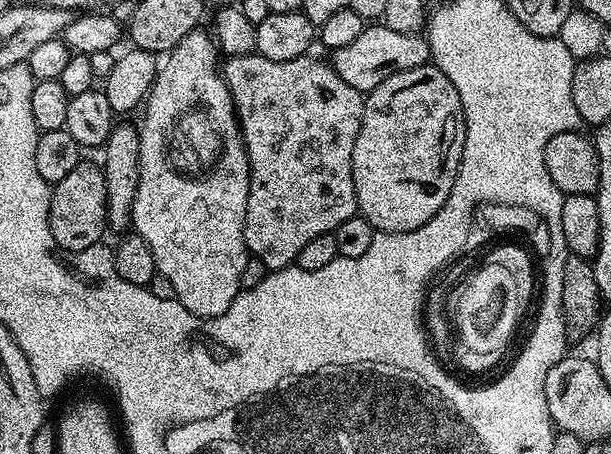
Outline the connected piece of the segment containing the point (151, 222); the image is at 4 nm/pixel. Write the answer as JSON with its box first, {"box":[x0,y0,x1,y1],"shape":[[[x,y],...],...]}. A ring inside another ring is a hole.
{"box":[131,30,251,316],"shape":[[[203,30],[191,32],[181,40],[172,52],[166,55],[151,87],[151,93],[147,95],[146,108],[147,113],[143,116],[143,124],[138,125],[141,138],[141,178],[137,182],[137,198],[133,202],[133,210],[131,211],[131,228],[134,235],[145,238],[149,250],[153,250],[156,273],[169,278],[170,285],[176,291],[176,300],[185,306],[185,310],[189,310],[195,316],[220,316],[225,314],[229,310],[229,306],[233,306],[233,302],[239,297],[241,274],[249,259],[247,243],[243,237],[243,227],[247,213],[251,167],[247,161],[247,147],[243,144],[243,134],[239,126],[239,117],[235,111],[235,103],[226,82],[223,81],[221,56],[216,41],[210,33],[205,34]]]}

